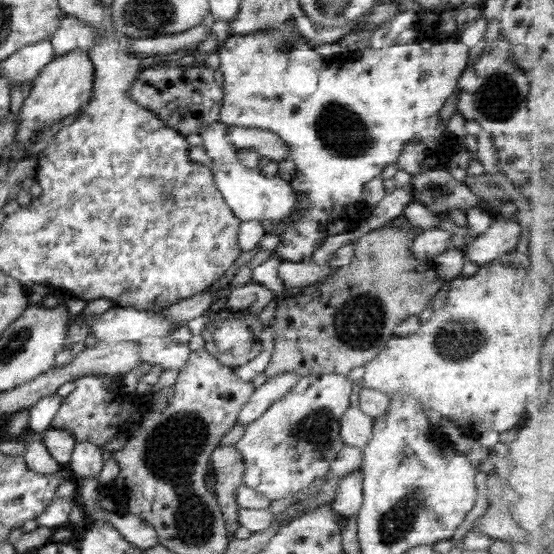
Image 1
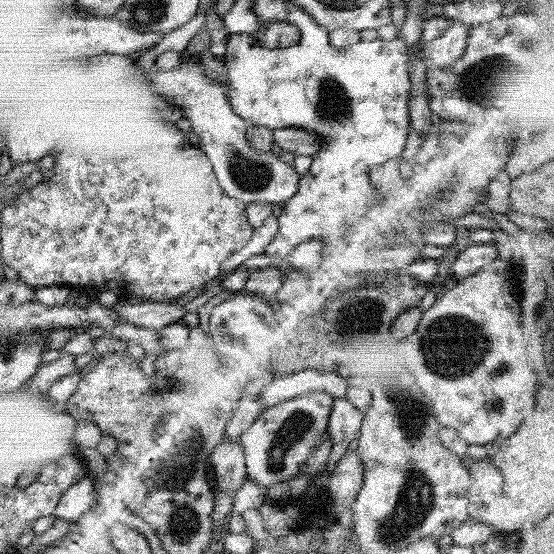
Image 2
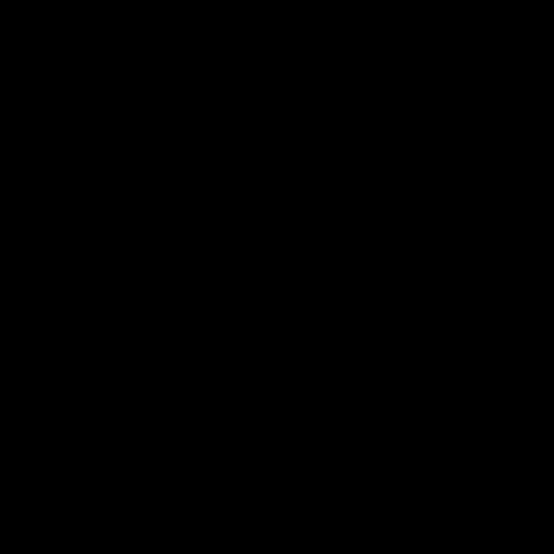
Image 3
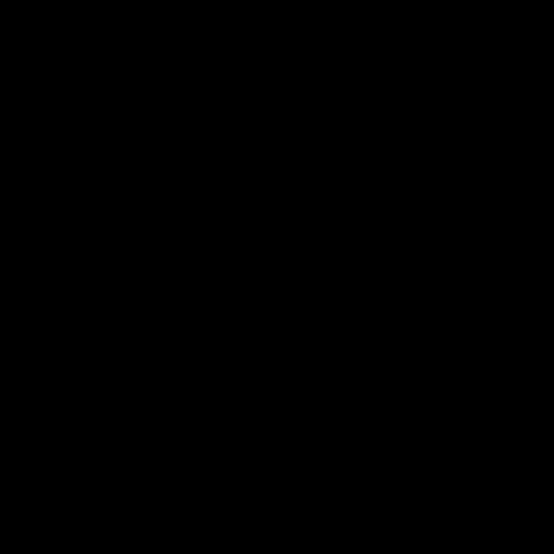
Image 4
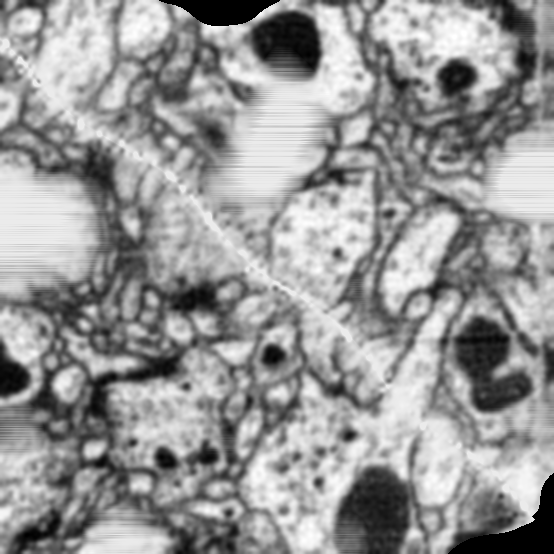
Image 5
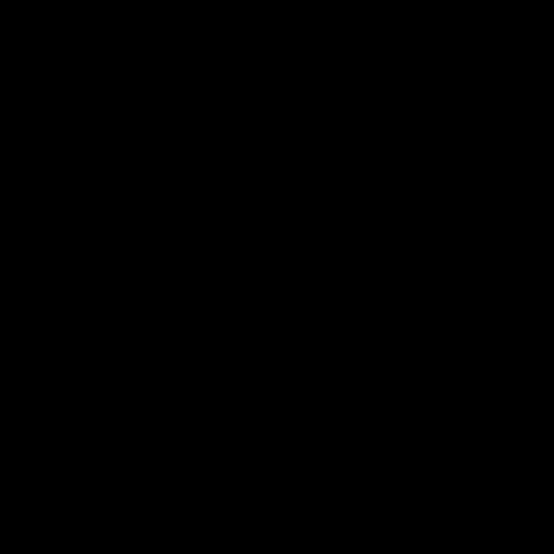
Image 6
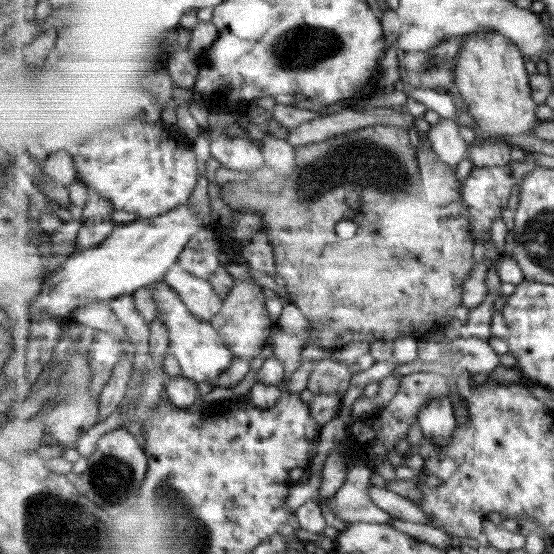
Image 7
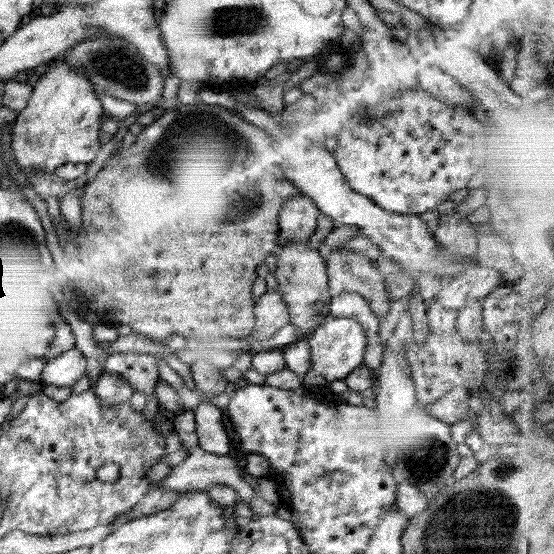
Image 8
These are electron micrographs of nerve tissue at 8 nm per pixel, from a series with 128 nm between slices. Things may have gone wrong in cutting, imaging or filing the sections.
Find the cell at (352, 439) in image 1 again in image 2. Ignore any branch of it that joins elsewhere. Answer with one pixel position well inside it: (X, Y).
(343, 420)

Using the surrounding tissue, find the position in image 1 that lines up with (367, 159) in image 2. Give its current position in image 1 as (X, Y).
(360, 166)

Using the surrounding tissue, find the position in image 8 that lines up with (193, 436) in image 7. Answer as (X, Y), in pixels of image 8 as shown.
(352, 426)

